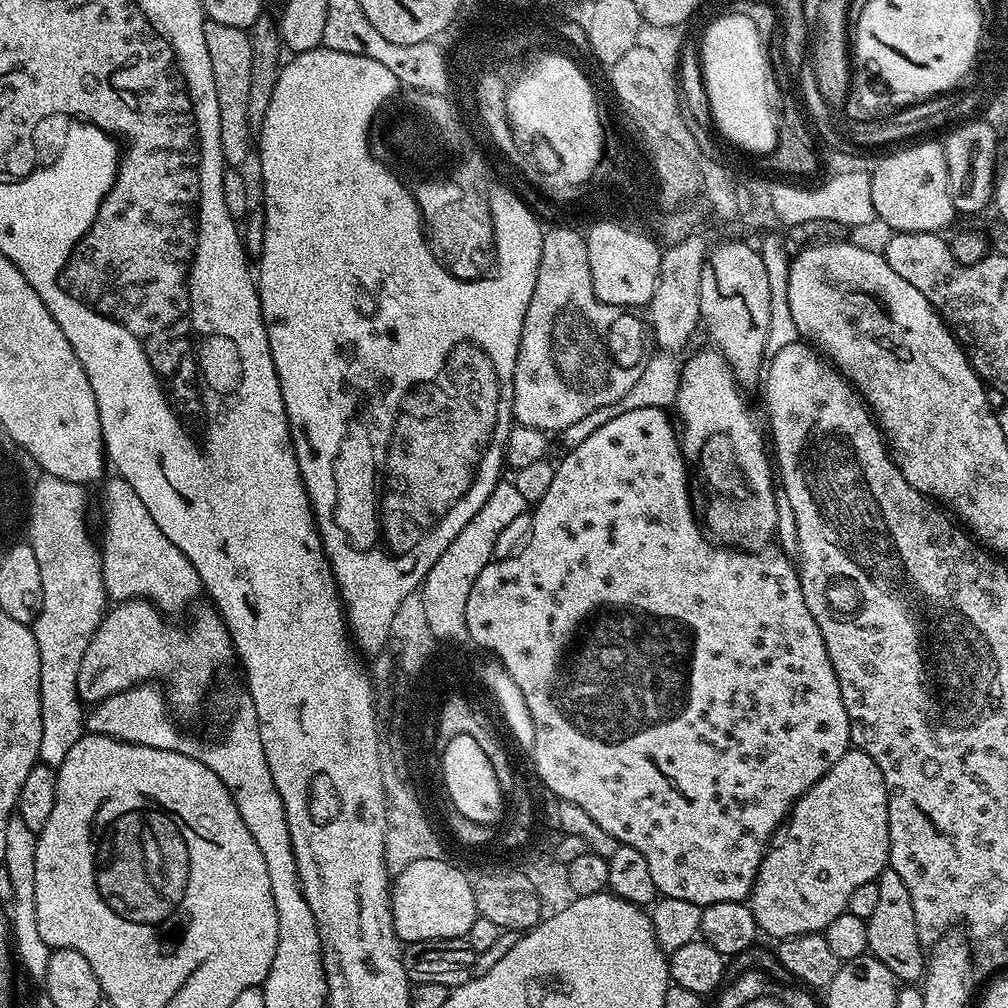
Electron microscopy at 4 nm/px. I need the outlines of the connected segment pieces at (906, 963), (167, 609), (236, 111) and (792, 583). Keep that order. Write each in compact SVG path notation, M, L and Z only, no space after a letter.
M888 866L876 881L878 906L868 919L868 952L877 956L894 974L897 981L912 986L923 981L926 971L926 948L918 938L918 926L914 922L914 905L910 903L910 890L897 872Z
M112 474L103 484L104 548L102 544L100 565L107 599L112 602L148 600L165 614L182 611L196 595L201 595L198 570L194 570L190 558L186 558L186 554L182 554L162 530L158 530L130 482Z
M205 19L206 50L210 50L210 66L214 70L214 86L218 94L218 126L224 163L228 166L244 166L248 155L254 152L254 135L250 132L247 111L249 109L250 68L251 68L251 38L245 29L238 26L226 26L222 22Z
M635 408L635 409L634 409L634 410L626 410L626 411L625 411L625 412L623 412L623 413L622 413L622 414L618 414L618 415L617 415L617 416L615 416L615 417L614 417L614 418L610 418L610 422L606 422L606 426L601 426L601 428L600 428L600 429L599 429L599 430L594 430L594 434L590 434L590 438L586 438L586 442L582 442L582 443L581 443L581 444L579 444L579 445L578 445L578 446L574 446L574 447L573 447L573 448L570 448L570 449L567 449L567 451L565 451L565 452L564 452L564 453L563 453L563 454L564 454L564 455L565 455L565 456L564 456L564 457L562 457L562 458L561 458L561 460L560 460L560 465L558 465L558 466L557 466L557 468L556 468L556 473L554 473L554 474L553 474L553 476L552 476L552 481L550 481L550 482L549 482L549 484L548 484L548 489L546 489L546 490L545 490L545 492L544 492L544 493L542 493L542 494L541 494L541 496L540 496L540 501L538 501L538 502L537 502L537 504L536 504L536 512L535 512L535 511L533 511L533 512L532 512L532 513L531 513L531 518L532 518L532 530L531 530L531 532L530 532L530 534L529 534L529 536L528 536L528 539L527 539L527 540L526 540L526 541L525 541L525 543L524 543L524 545L523 545L523 547L522 547L522 548L521 548L521 549L520 549L520 551L519 551L519 552L516 552L516 553L514 553L514 555L512 555L512 556L510 556L510 557L507 557L507 558L505 558L505 560L498 560L498 559L493 559L493 560L492 560L492 561L491 561L491 563L489 563L489 564L488 564L488 565L486 565L486 567L485 567L485 568L484 568L484 569L483 569L483 570L482 570L482 572L481 572L481 573L480 573L480 575L478 575L478 578L477 578L477 581L476 581L476 582L474 582L474 584L473 584L473 590L472 590L472 591L470 591L470 596L469 596L469 598L468 598L468 599L467 599L467 603L466 603L466 626L467 626L467 627L468 627L468 628L469 628L469 638L470 638L470 641L471 641L471 643L472 643L472 644L473 644L473 645L475 645L475 644L477 644L477 646L476 646L476 648L477 648L477 649L480 649L480 650L483 650L483 651L485 651L485 652L487 652L487 653L492 653L492 654L493 654L493 655L495 655L495 656L496 656L496 657L497 657L497 658L498 658L498 659L500 659L500 660L501 660L501 662L503 662L503 663L504 663L504 666L505 666L505 668L506 668L506 670L508 670L508 671L509 671L509 672L510 672L510 676L512 676L512 678L514 678L514 681L515 681L515 682L518 682L518 687L519 687L519 689L521 689L521 690L522 690L522 695L523 695L523 697L524 697L524 698L526 698L526 704L528 704L528 706L529 706L529 710L530 710L530 716L531 716L531 718L532 718L532 719L533 719L533 722L534 722L534 726L535 726L535 727L536 727L536 730L537 730L537 744L536 744L536 745L535 745L535 746L534 746L534 750L533 750L533 752L532 752L532 754L531 754L531 755L530 755L530 760L531 760L531 761L533 761L533 762L534 762L534 763L536 763L536 772L537 772L537 774L538 774L538 775L540 775L540 780L541 780L541 782L542 782L542 783L544 783L544 784L545 784L545 786L546 786L546 787L548 787L548 788L549 788L549 790L550 790L550 791L552 791L552 792L553 792L553 794L554 794L554 795L556 795L556 796L557 796L557 797L556 797L556 798L555 798L555 799L556 799L556 800L557 800L557 801L560 801L560 802L563 802L563 803L565 803L565 804L573 804L573 805L574 805L574 806L582 806L582 810L586 810L586 814L590 814L590 818L594 818L594 822L595 822L595 823L596 823L596 824L597 824L597 826L598 826L598 827L600 827L600 831L601 831L601 832L604 832L604 833L605 833L605 834L606 834L606 835L608 835L608 838L609 838L609 841L612 841L612 842L615 842L615 843L616 843L616 844L617 844L617 845L622 845L622 844L625 844L625 845L626 845L626 846L630 846L630 847L631 847L631 848L633 848L633 849L634 849L634 850L638 850L638 854L642 854L642 858L646 858L646 863L647 863L647 864L649 864L649 865L650 865L650 875L652 875L652 877L654 877L654 886L655 886L655 887L656 887L656 891L657 891L657 893L659 893L659 895L660 895L660 896L661 896L661 897L665 897L665 896L669 896L669 897L670 897L670 898L683 898L683 900L685 900L685 902L694 902L694 903L695 903L695 904L698 904L698 905L701 905L701 906L703 906L703 905L705 905L705 904L713 904L713 903L714 903L714 902L734 902L734 901L735 901L735 900L742 900L742 901L747 901L747 900L748 900L748 899L749 899L749 897L751 897L751 894L752 894L752 887L753 887L753 886L754 886L754 882L755 882L755 881L756 881L756 876L757 876L757 875L758 875L758 873L759 873L759 872L760 872L760 863L761 863L761 862L763 862L763 860L764 860L764 853L765 853L765 852L767 852L767 851L768 851L768 849L769 849L769 847L770 847L770 841L771 841L771 840L772 840L772 839L773 839L773 837L775 837L775 836L776 836L776 835L777 835L777 832L778 832L778 829L779 829L779 828L780 828L780 827L781 827L781 825L783 825L783 824L784 824L784 823L785 823L785 820L786 820L786 817L787 817L787 816L788 816L788 815L789 815L789 813L791 813L791 811L792 811L792 808L793 808L793 807L794 807L794 806L795 806L795 805L796 805L796 802L797 802L797 800L799 800L799 799L800 799L800 796L801 796L801 795L802 795L802 794L806 794L806 793L807 793L807 792L809 792L809 790L811 790L811 789L812 789L812 787L813 787L813 786L814 786L814 785L815 785L815 784L816 784L816 783L818 783L818 782L819 782L819 781L820 781L820 780L821 780L821 778L822 778L822 777L823 777L823 776L824 776L824 775L826 775L826 773L827 773L827 772L828 772L828 771L829 771L829 770L830 770L830 766L834 766L834 762L838 762L838 758L842 758L842 754L846 754L846 753L847 753L847 752L849 752L849 750L850 750L850 726L849 726L849 725L848 725L848 715L847 715L847 714L846 714L846 706L842 706L842 690L841 690L841 689L840 689L840 687L839 687L839 686L838 686L838 678L837 678L837 677L836 677L836 675L835 675L835 674L834 674L834 666L830 666L830 654L826 654L826 642L822 642L822 634L821 634L821 633L820 633L820 631L819 631L819 630L818 630L818 622L814 622L814 614L810 614L810 606L806 606L806 598L805 598L805 597L804 597L804 595L803 595L803 594L802 594L802 586L801 586L801 585L800 585L800 574L799 574L799 571L798 571L798 568L797 568L797 565L796 565L796 564L795 564L795 563L793 563L793 561L792 561L792 560L791 560L791 559L790 559L790 558L789 558L789 557L788 557L788 556L787 556L787 554L786 554L786 553L784 553L784 552L782 552L782 551L781 551L781 550L780 550L780 548L779 548L779 547L776 547L776 546L773 546L773 548L768 548L768 549L766 549L766 550L765 550L765 552L748 552L748 551L750 551L750 550L737 550L737 549L736 549L736 548L735 548L735 547L732 547L732 546L717 546L717 547L718 547L718 548L715 548L715 546L714 546L714 545L716 545L716 544L715 544L715 543L713 543L713 541L712 541L712 540L711 540L711 539L709 539L709 537L708 537L708 536L707 536L707 535L706 535L706 532L705 532L705 529L704 529L704 528L703 528L703 527L702 527L702 524L701 524L701 521L700 521L700 520L699 520L699 519L698 519L698 521L696 521L696 512L695 512L695 510L694 510L694 509L692 509L692 500L691 500L691 498L690 498L690 497L688 497L688 471L690 471L690 468L689 468L689 465L688 465L688 464L687 464L687 463L686 463L686 461L685 461L685 459L684 459L684 450L683 450L683 447L682 447L682 440L681 440L681 437L680 437L680 436L679 436L679 435L678 435L678 428L677 428L677 425L676 425L676 424L675 424L675 423L674 423L674 420L673 420L673 424L674 424L674 425L672 425L672 420L671 420L671 418L670 418L670 417L668 417L668 415L669 415L669 413L668 413L668 412L667 412L667 411L665 411L665 409L663 409L663 408Z

